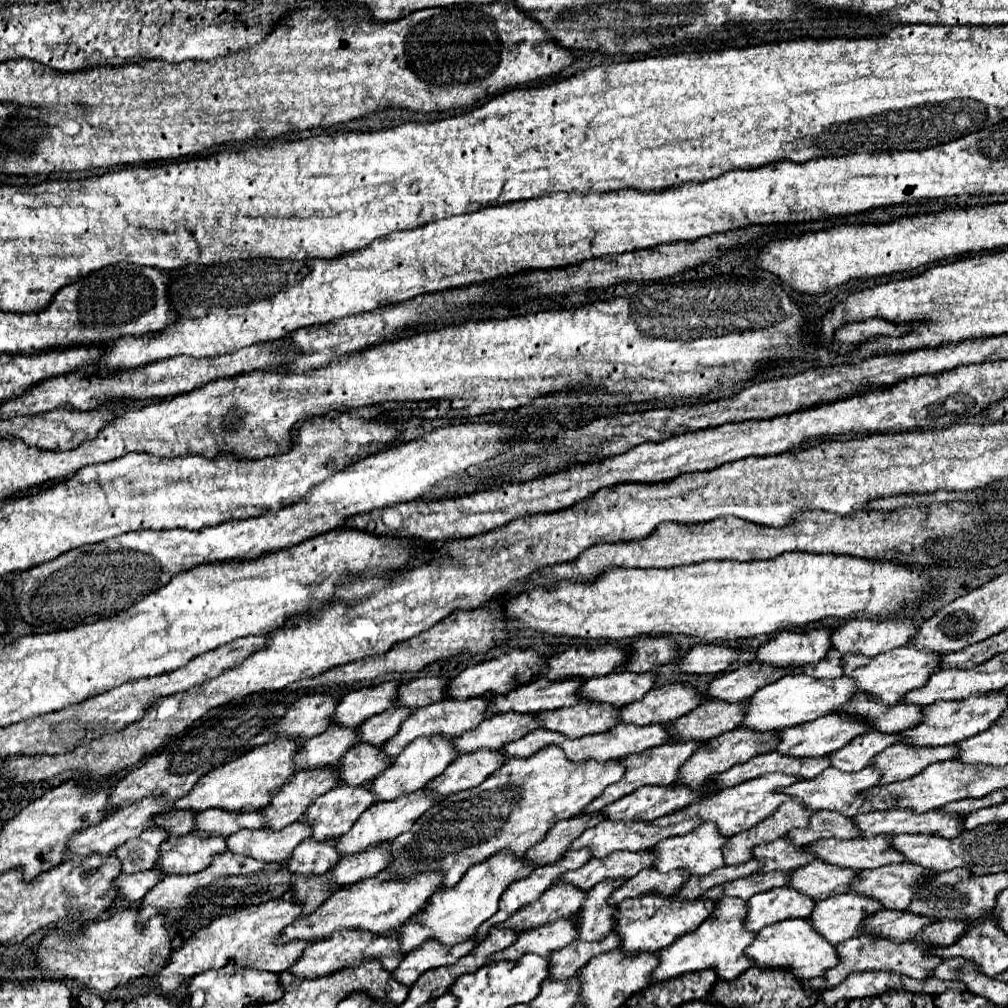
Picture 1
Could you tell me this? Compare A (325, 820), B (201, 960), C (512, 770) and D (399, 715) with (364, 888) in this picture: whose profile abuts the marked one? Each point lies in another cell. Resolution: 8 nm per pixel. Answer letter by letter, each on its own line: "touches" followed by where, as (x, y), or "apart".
A: apart
B: touches (292, 939)
C: touches (418, 873)
D: apart

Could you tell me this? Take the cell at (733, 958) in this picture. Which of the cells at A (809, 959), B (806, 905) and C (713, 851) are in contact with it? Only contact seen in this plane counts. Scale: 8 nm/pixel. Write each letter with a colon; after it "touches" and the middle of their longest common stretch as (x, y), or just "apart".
A: touches (747, 948)
B: touches (745, 918)
C: apart

